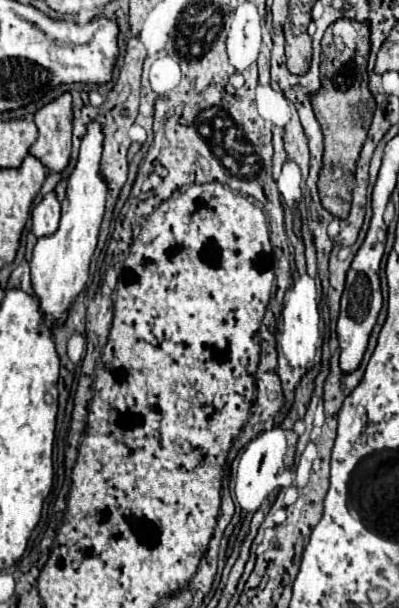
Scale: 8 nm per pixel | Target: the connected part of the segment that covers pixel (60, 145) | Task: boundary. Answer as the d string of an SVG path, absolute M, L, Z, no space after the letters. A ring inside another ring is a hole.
M64 92L38 108L34 122L38 126L38 140L32 144L30 154L50 172L64 170L72 150L72 96Z

